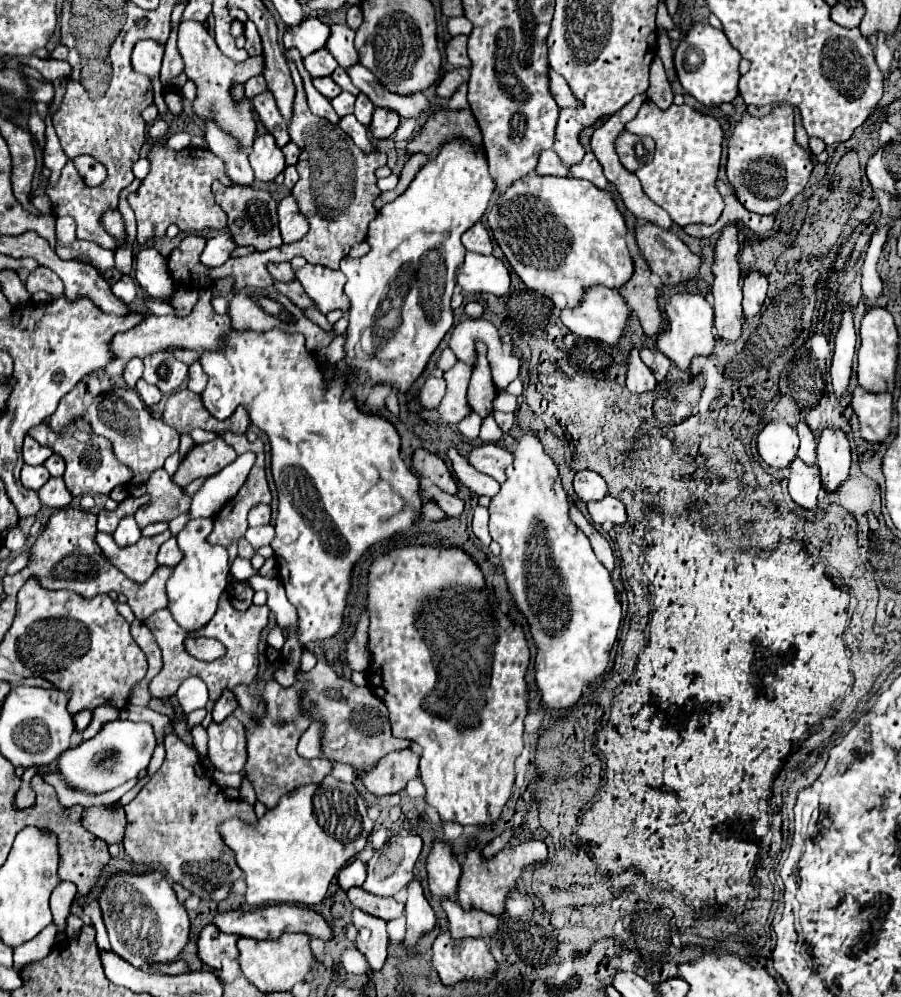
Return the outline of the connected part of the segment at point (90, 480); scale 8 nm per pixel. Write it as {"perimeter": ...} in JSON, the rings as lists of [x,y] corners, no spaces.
{"perimeter":[[[46,422],[38,424],[34,430],[30,430],[30,436],[64,458],[64,462],[66,462],[64,482],[66,482],[66,488],[70,490],[72,496],[80,496],[80,494],[86,494],[86,492],[88,494],[110,494],[112,488],[126,486],[130,482],[130,478],[132,478],[132,472],[114,458],[110,440],[106,440],[102,436],[96,436],[96,434],[88,432],[88,438],[84,440],[82,436],[78,436],[78,434],[74,434],[70,430],[56,436],[48,428]]]}

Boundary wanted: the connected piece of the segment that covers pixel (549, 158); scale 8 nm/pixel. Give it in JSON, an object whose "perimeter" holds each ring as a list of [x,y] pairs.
{"perimeter":[[[544,150],[540,154],[536,174],[540,174],[540,176],[568,176],[568,168],[562,164],[562,160],[556,156],[554,150]]]}

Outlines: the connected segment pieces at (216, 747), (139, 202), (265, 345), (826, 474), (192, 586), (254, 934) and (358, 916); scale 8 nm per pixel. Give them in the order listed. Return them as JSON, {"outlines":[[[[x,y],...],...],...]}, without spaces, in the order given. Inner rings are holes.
{"outlines":[[[[228,716],[224,722],[208,726],[210,762],[224,774],[242,772],[247,761],[246,731],[240,720]]],[[[156,142],[156,146],[148,152],[150,172],[142,180],[140,188],[128,196],[130,208],[136,214],[138,222],[138,244],[146,244],[152,238],[160,238],[166,234],[170,224],[176,224],[182,232],[190,234],[204,228],[224,230],[228,224],[226,212],[214,202],[214,194],[210,190],[212,182],[220,178],[222,182],[230,182],[224,170],[224,162],[214,156],[208,148],[188,146],[184,150],[168,150],[164,142]]],[[[234,330],[228,334],[228,348],[222,352],[202,352],[200,354],[200,364],[204,368],[204,372],[208,374],[208,386],[202,392],[202,402],[208,408],[208,412],[212,412],[214,418],[224,420],[228,418],[240,404],[242,406],[250,406],[250,420],[254,426],[262,428],[268,438],[270,438],[270,446],[272,446],[272,474],[274,474],[274,482],[278,488],[278,518],[276,518],[276,538],[272,540],[272,548],[276,552],[276,562],[278,562],[278,578],[282,580],[288,600],[296,606],[298,610],[298,624],[300,624],[300,640],[306,646],[308,642],[314,640],[326,640],[332,638],[334,634],[340,632],[340,626],[344,624],[344,608],[348,606],[348,596],[352,590],[352,568],[354,562],[358,562],[364,552],[380,542],[388,542],[392,538],[396,538],[400,534],[400,530],[410,530],[416,524],[422,522],[422,496],[420,496],[420,480],[406,468],[404,460],[400,458],[400,436],[396,432],[396,428],[384,420],[382,416],[370,416],[370,414],[362,414],[354,402],[354,398],[344,398],[346,388],[344,388],[344,380],[332,382],[332,384],[324,384],[322,380],[322,372],[320,366],[314,362],[312,352],[306,350],[304,346],[304,336],[302,334],[284,334],[280,330],[270,330],[266,334],[258,334],[251,330]]],[[[824,428],[818,440],[818,468],[822,474],[822,488],[834,494],[850,474],[850,446],[840,430]]],[[[196,518],[176,535],[177,543],[184,552],[184,560],[174,568],[174,574],[168,578],[166,592],[168,592],[168,608],[174,620],[186,630],[198,630],[212,620],[218,606],[218,598],[226,588],[228,553],[223,546],[210,546],[207,542],[213,527],[212,518]]],[[[264,906],[258,908],[254,912],[242,912],[242,910],[234,910],[234,912],[224,912],[218,914],[214,918],[214,924],[226,932],[226,934],[238,934],[238,936],[250,936],[256,940],[276,940],[280,938],[284,932],[286,934],[294,934],[294,932],[308,932],[312,938],[320,938],[324,942],[334,938],[334,932],[330,928],[330,924],[322,918],[322,914],[310,910],[310,908],[300,908],[300,906]]],[[[354,910],[352,922],[358,928],[356,948],[366,956],[372,970],[382,970],[388,946],[386,920],[376,920],[376,916],[368,916],[360,910]]]]}

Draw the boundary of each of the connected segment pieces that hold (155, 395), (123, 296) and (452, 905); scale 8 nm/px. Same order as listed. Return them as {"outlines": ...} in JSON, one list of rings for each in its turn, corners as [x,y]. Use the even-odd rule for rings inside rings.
{"outlines":[[[[138,380],[138,384],[136,384],[136,392],[138,392],[138,396],[144,400],[146,406],[158,404],[160,398],[162,398],[162,392],[160,392],[156,386],[146,384],[146,380]]],[[[122,276],[118,282],[114,282],[112,284],[112,292],[120,298],[120,300],[124,300],[126,304],[132,304],[136,298],[138,298],[138,294],[136,294],[136,282],[132,280],[132,276]]],[[[442,900],[442,908],[448,914],[450,932],[454,940],[464,940],[464,936],[494,938],[498,934],[498,920],[486,912],[466,912],[460,908],[460,904],[450,900]]]]}

